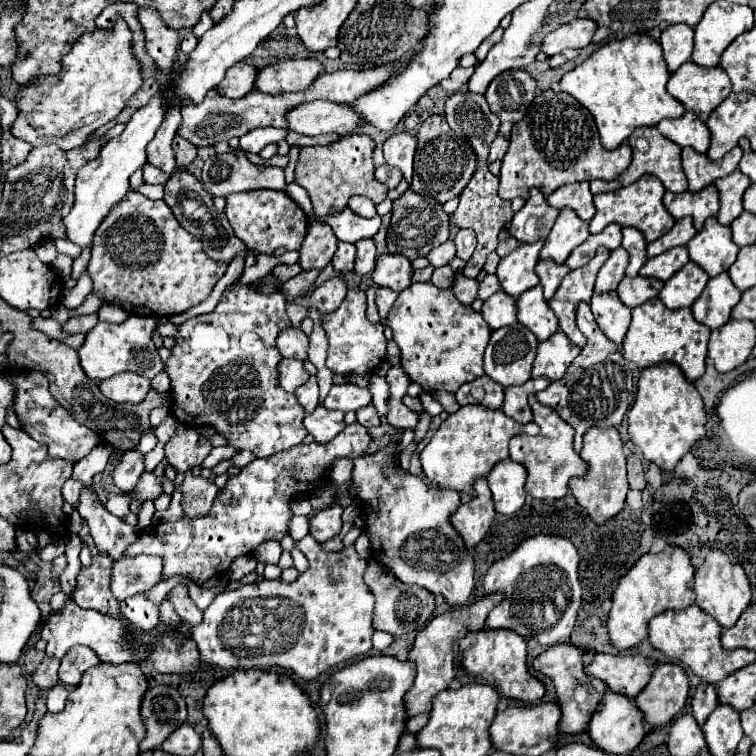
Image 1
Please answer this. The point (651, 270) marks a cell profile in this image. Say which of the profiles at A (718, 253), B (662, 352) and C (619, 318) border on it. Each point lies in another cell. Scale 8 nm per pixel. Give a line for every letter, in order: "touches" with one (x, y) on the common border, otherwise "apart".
A: touches (687, 253)
B: apart
C: apart

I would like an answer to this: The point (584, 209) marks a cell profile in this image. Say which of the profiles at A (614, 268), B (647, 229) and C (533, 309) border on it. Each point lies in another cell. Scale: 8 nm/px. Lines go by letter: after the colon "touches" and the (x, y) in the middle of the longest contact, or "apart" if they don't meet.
A: apart
B: touches (595, 208)
C: apart

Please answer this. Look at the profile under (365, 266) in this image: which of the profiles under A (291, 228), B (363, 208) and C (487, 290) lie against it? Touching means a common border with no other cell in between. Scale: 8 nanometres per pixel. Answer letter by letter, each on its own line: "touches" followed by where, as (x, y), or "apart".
A: apart
B: apart
C: apart

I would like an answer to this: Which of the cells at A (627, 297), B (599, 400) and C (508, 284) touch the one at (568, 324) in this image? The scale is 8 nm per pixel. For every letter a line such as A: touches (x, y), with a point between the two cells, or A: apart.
A: apart
B: touches (577, 325)
C: apart

